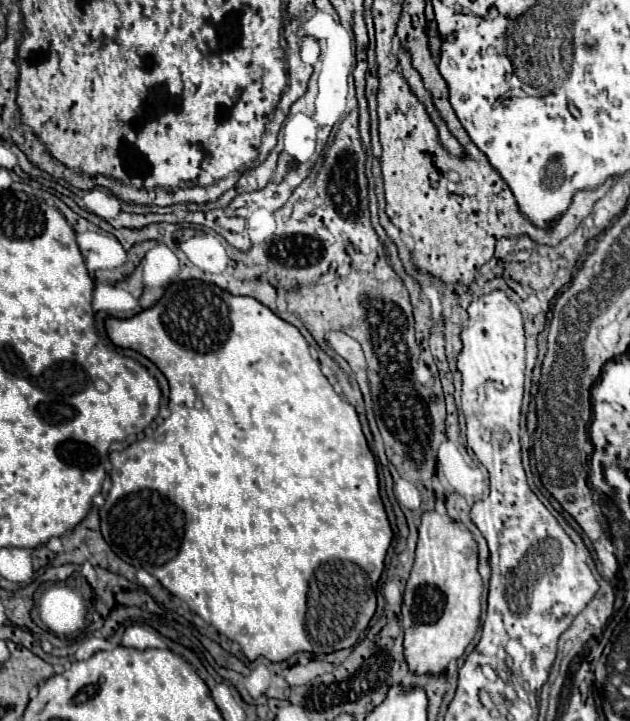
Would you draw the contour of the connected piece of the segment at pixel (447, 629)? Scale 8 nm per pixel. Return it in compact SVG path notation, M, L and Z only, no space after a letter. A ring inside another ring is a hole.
M424 512L422 524L418 528L420 540L416 546L416 560L412 574L404 590L402 622L404 622L404 658L412 674L416 676L440 676L444 674L452 658L460 658L466 646L472 642L480 626L480 594L482 580L478 574L478 546L472 534L458 522L440 516L438 512Z

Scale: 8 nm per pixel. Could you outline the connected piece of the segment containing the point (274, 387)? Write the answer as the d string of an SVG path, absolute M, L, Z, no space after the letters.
M186 280L170 284L152 308L142 310L132 318L106 318L106 332L116 346L132 348L152 360L170 384L170 416L150 438L138 440L122 452L110 454L112 488L100 508L100 528L114 554L156 576L160 584L186 602L192 612L200 614L226 638L238 642L248 660L264 656L270 662L282 662L300 650L328 654L354 646L376 612L376 584L384 570L384 556L392 542L392 528L380 502L376 458L366 444L358 414L350 402L334 392L328 378L320 372L320 364L310 356L308 342L300 330L278 318L252 296L234 296L216 284Z

